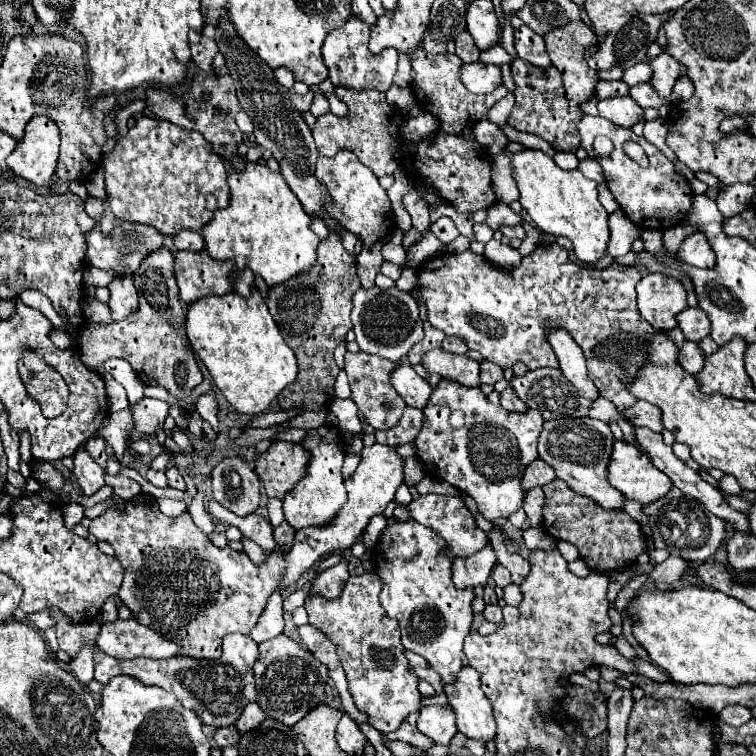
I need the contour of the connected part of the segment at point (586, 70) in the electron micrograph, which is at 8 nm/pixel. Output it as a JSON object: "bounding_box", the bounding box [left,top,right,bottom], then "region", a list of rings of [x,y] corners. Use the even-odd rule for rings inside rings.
{"bounding_box":[544,21,598,105],"region":[[[568,21],[566,25],[556,27],[550,33],[546,33],[544,41],[546,41],[546,49],[548,49],[552,65],[558,69],[558,73],[562,73],[562,83],[564,83],[564,89],[566,89],[566,97],[570,97],[570,101],[574,101],[578,105],[582,101],[590,99],[594,95],[594,85],[598,83],[596,71],[590,69],[584,61],[584,51],[590,45],[594,45],[592,29],[582,21]]]}

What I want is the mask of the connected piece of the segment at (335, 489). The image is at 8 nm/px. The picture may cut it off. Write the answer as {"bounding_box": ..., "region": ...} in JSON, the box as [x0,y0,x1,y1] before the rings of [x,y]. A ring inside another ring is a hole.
{"bounding_box":[284,425,346,531],"region":[[[322,425],[318,429],[306,431],[306,437],[300,441],[300,445],[310,453],[306,477],[302,477],[302,481],[298,481],[298,485],[294,485],[294,489],[284,497],[284,517],[296,531],[332,521],[332,517],[346,503],[344,479],[340,473],[344,461],[344,439],[336,431],[340,431],[336,425]]]}

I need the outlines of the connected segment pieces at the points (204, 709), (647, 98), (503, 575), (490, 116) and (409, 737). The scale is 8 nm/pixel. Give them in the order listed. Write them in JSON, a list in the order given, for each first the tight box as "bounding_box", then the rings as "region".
[{"bounding_box":[94,635,258,725],"region":[[[230,635],[224,637],[222,643],[222,657],[218,661],[194,661],[188,657],[174,657],[174,659],[112,659],[102,651],[94,651],[94,679],[106,685],[114,675],[130,675],[142,681],[144,685],[158,685],[178,697],[178,701],[188,707],[196,709],[204,725],[210,721],[236,721],[242,705],[256,701],[258,693],[254,691],[254,677],[252,665],[258,659],[258,645],[248,635]]]},{"bounding_box":[628,83,666,109],"region":[[[638,83],[638,85],[634,85],[634,87],[630,87],[630,93],[628,93],[642,109],[646,109],[646,107],[660,107],[662,103],[666,103],[666,101],[662,101],[656,93],[654,93],[654,89],[650,89],[650,83]]]},{"bounding_box":[492,563,512,587],"region":[[[500,563],[494,567],[494,571],[492,571],[492,579],[496,581],[496,585],[498,587],[506,587],[506,585],[510,585],[512,583],[512,577],[510,577],[510,573],[508,573],[508,569],[504,569]]]},{"bounding_box":[486,93,514,125],"region":[[[508,93],[504,99],[500,99],[498,103],[494,103],[490,107],[490,111],[486,113],[486,119],[492,121],[492,123],[496,123],[496,125],[506,125],[508,113],[510,113],[512,107],[514,107],[514,95]]]},{"bounding_box":[386,721,434,749],"region":[[[406,721],[400,725],[400,729],[396,729],[396,731],[392,731],[392,733],[386,733],[386,737],[390,739],[390,741],[404,741],[404,743],[410,743],[410,745],[414,745],[414,747],[418,747],[418,749],[428,749],[430,745],[434,745],[428,737],[424,737],[422,733],[418,733],[418,729],[416,727],[410,727]]]}]

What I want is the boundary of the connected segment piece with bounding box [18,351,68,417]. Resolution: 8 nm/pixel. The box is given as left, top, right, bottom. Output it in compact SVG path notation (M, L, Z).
M26 351L18 361L18 371L28 393L40 403L42 413L46 417L58 417L66 407L68 389L56 369L46 365L46 361L36 353Z

